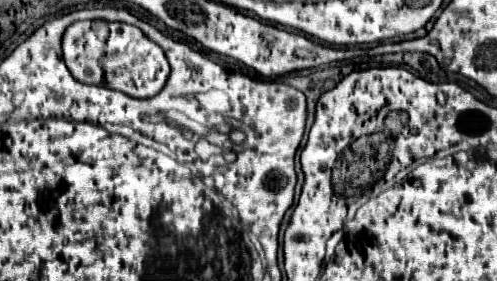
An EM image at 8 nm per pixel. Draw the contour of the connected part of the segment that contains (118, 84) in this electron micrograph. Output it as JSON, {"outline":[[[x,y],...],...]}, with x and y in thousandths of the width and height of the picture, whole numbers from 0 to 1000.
{"outline":[[[147,78],[127,121],[127,214],[159,292],[239,320],[268,349],[312,342],[328,313],[340,263],[340,221],[328,171],[300,142],[276,93],[247,78]]]}

